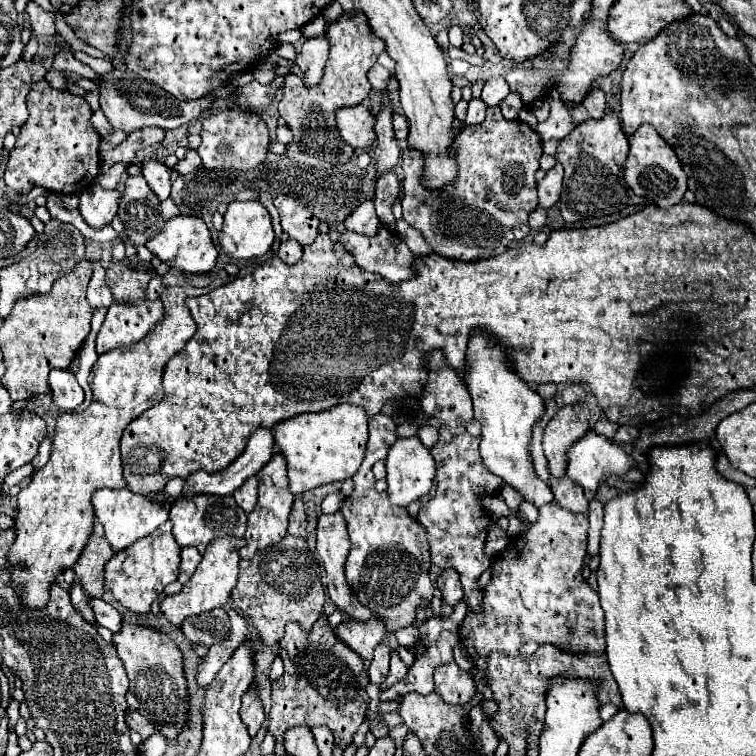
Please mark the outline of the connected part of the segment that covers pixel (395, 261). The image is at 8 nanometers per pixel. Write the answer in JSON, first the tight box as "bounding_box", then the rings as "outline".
{"bounding_box":[340,225,414,285],"outline":[[[380,225],[378,231],[376,231],[376,235],[372,235],[372,237],[344,231],[340,235],[340,245],[354,257],[354,261],[356,261],[358,267],[362,267],[362,269],[366,269],[370,273],[381,275],[391,285],[414,277],[414,271],[412,270],[414,255],[406,247],[406,243],[402,243],[402,239],[398,239],[398,235],[394,235],[392,231],[388,231],[384,225]]]}

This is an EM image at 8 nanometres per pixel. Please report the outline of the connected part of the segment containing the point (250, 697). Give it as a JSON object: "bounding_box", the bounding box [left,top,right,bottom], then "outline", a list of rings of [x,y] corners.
{"bounding_box":[240,685,264,737],"outline":[[[252,685],[244,697],[242,697],[242,709],[240,709],[240,717],[246,723],[250,735],[254,737],[264,721],[264,707],[262,707],[262,699],[258,695],[258,685]]]}

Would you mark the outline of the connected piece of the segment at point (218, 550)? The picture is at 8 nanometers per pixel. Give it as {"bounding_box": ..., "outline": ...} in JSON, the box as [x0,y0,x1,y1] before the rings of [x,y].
{"bounding_box":[160,537,242,627],"outline":[[[220,537],[220,539],[214,539],[214,541],[208,543],[198,569],[194,571],[190,581],[182,587],[182,591],[176,593],[176,595],[164,597],[160,601],[160,609],[172,625],[180,627],[186,617],[200,615],[200,613],[206,613],[214,607],[226,605],[230,591],[236,585],[236,577],[238,577],[238,561],[240,561],[238,549],[240,547],[242,547],[242,541],[236,539],[236,537]]]}

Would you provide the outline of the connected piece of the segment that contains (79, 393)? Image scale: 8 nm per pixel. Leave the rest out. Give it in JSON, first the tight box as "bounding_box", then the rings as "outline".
{"bounding_box":[48,369,84,411],"outline":[[[54,369],[48,377],[50,395],[60,411],[74,411],[84,403],[84,391],[70,369]]]}

